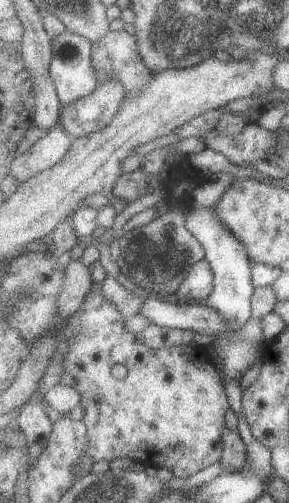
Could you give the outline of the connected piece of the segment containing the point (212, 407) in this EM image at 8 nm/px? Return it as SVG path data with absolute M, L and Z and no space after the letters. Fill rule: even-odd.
M98 283L94 284L93 290L90 290L90 294L88 294L84 306L82 306L68 322L64 322L64 332L62 332L64 340L62 340L62 344L58 346L58 353L52 364L62 362L64 369L68 368L68 372L66 372L66 376L64 376L64 382L73 386L82 394L83 400L81 406L85 408L85 420L88 423L90 431L90 446L88 446L88 450L86 450L86 454L84 454L80 466L78 466L74 472L76 472L78 478L82 480L93 473L92 467L96 462L100 462L100 460L112 461L118 457L126 458L129 456L134 461L139 461L148 467L154 466L158 468L166 466L172 470L174 476L178 478L193 477L201 470L204 470L204 468L214 466L214 464L221 462L223 454L225 453L225 442L223 438L225 437L226 420L228 420L226 416L228 416L228 412L230 412L230 398L228 398L226 384L222 381L223 374L220 372L219 366L217 366L212 357L209 347L192 343L191 345L173 346L167 349L154 350L154 348L150 348L150 346L144 344L142 334L130 332L125 328L126 317L127 314L120 312L120 308L118 308L114 302L110 302L110 298L106 298L103 283ZM61 351L64 352L64 359L59 360ZM118 364L128 369L128 374L121 379L114 376L114 366L118 366Z

